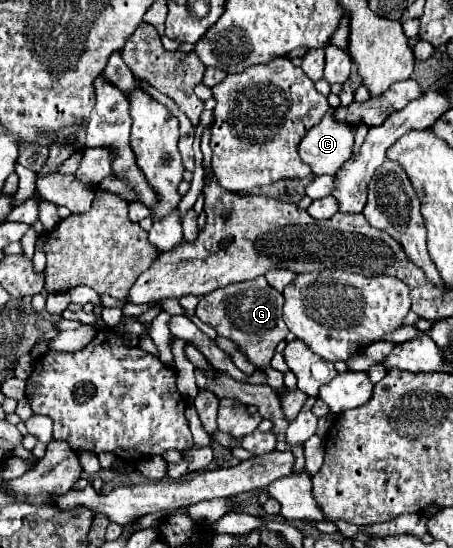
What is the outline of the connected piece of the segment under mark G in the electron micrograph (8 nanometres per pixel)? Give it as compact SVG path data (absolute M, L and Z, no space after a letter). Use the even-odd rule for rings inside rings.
M258 276L250 282L232 284L202 296L196 308L196 316L204 324L212 326L220 336L232 340L248 358L248 362L254 364L258 370L262 370L270 364L276 346L288 334L288 328L282 320L282 306L284 306L284 296L272 286L268 286L268 280L264 276Z

